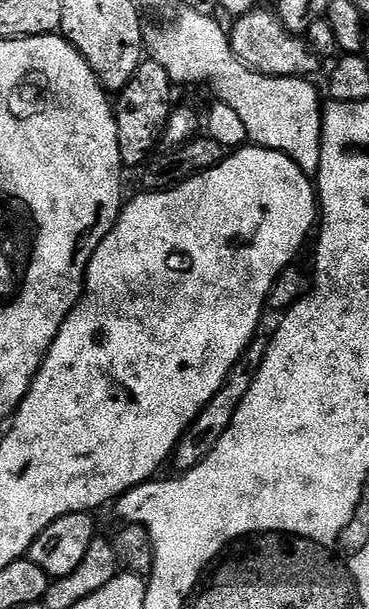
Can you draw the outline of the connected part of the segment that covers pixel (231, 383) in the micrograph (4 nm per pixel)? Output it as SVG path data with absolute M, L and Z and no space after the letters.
M256 338L251 341L250 346L243 351L241 358L233 366L233 370L225 378L221 390L213 394L213 398L201 410L201 414L185 430L185 434L180 438L178 446L173 453L174 471L182 474L193 470L209 454L213 454L213 446L221 442L221 437L225 435L225 430L229 430L229 422L233 422L233 414L241 402L245 402L245 394L249 394L249 386L253 386L253 378L257 378L257 370L261 370L263 355L267 353L266 343L262 339Z

